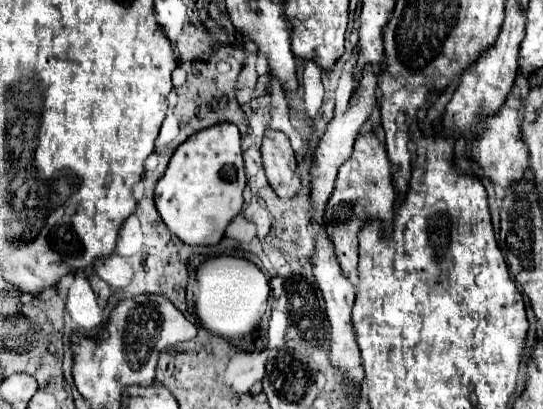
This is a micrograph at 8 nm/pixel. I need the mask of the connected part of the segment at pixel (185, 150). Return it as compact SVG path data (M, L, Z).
M218 123L210 129L202 129L194 135L190 135L172 155L166 173L162 179L158 179L154 187L156 195L156 207L162 215L168 229L184 243L188 245L216 245L226 231L226 225L240 213L242 209L242 191L246 187L244 177L244 159L240 149L240 131L234 123Z

